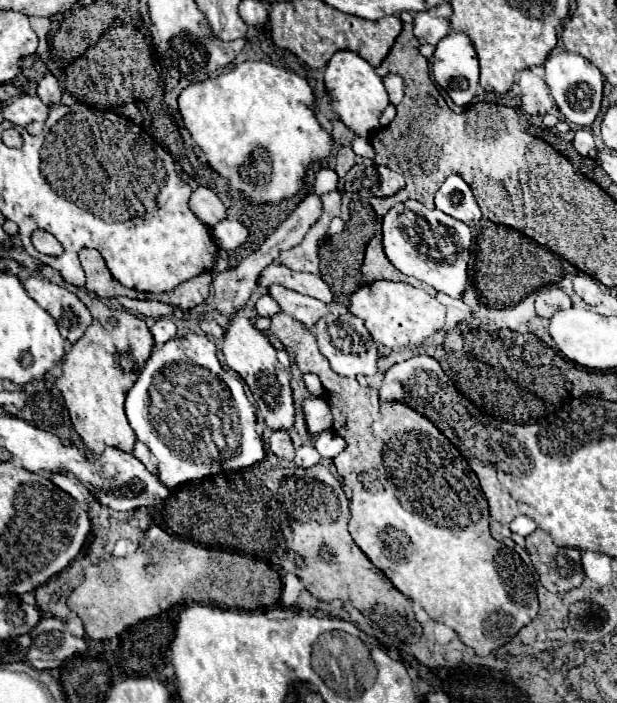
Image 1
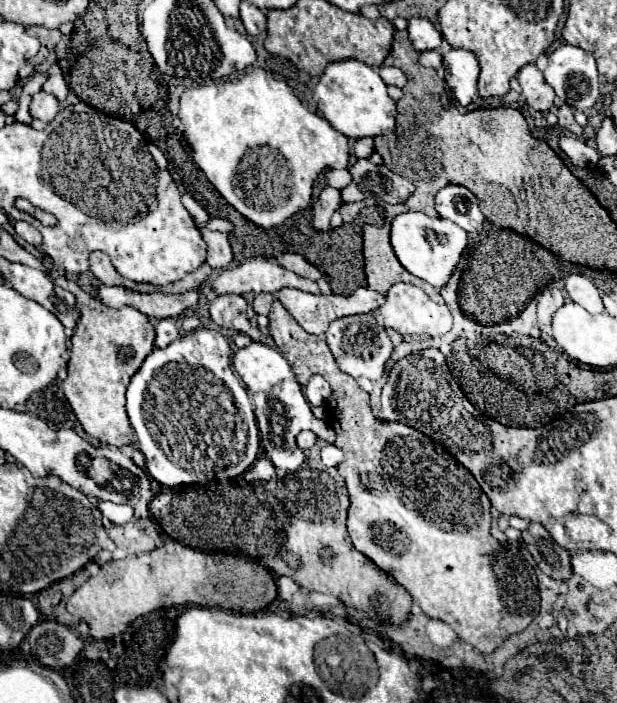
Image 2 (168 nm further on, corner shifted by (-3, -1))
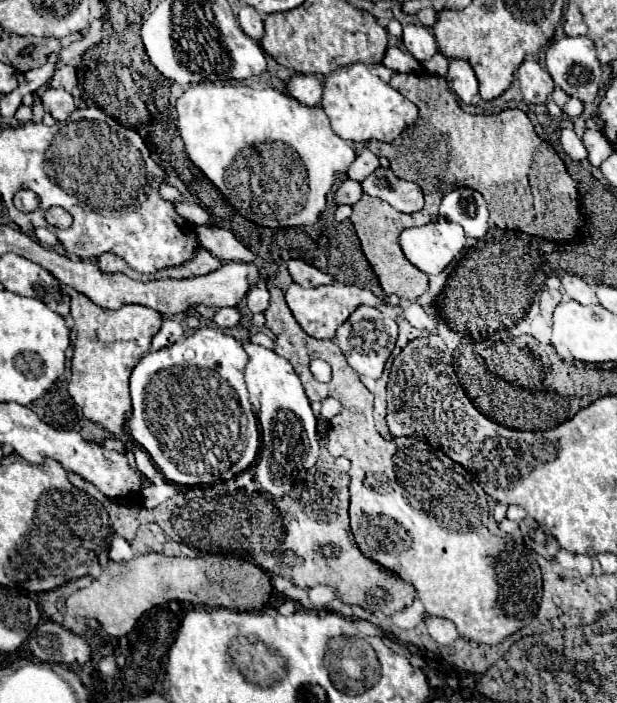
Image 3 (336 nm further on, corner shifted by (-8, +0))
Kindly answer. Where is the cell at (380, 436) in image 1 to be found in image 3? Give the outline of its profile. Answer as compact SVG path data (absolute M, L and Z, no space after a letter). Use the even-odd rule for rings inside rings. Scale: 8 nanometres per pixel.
M269 286L269 292L271 304L263 314L267 318L265 326L277 336L273 350L291 362L309 400L323 400L333 396L343 404L341 414L329 422L331 426L327 432L327 450L333 458L345 456L351 460L349 518L359 550L373 562L409 582L417 590L417 596L423 602L427 614L453 620L459 636L465 640L495 646L503 642L503 638L529 624L541 604L541 576L535 564L535 554L527 548L515 548L511 538L497 538L487 530L487 526L481 522L489 518L487 494L475 480L465 474L459 464L455 464L441 450L435 450L417 438L393 438L389 442L383 440L373 424L373 394L363 386L359 374L347 364L341 348L333 340L309 338L309 334L305 334L293 318L283 292L275 286ZM313 358L321 358L331 364L333 376L327 384L321 384L313 378L309 370L309 362Z

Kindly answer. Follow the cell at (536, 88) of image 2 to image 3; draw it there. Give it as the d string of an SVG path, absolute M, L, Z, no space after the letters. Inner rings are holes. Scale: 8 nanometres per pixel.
M525 60L517 68L519 86L523 92L523 98L533 104L545 104L547 96L553 92L553 80L549 72L535 60Z

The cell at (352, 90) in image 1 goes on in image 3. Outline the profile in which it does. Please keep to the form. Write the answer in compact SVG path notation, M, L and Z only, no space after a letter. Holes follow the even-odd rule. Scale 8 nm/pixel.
M351 64L337 68L325 80L323 88L323 110L331 120L331 128L337 136L353 142L393 142L407 126L417 120L417 106L411 100L405 100L397 90L371 74L365 64Z

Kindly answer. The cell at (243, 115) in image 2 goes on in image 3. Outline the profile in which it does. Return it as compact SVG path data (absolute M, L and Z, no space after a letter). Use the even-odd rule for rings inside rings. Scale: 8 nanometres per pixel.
M220 80L201 82L197 86L191 86L183 92L183 96L177 98L177 130L185 142L185 152L189 156L189 160L213 182L213 186L225 196L225 200L247 220L251 220L253 224L259 226L267 226L267 228L291 228L291 226L307 226L307 224L315 224L319 214L325 210L325 202L327 202L327 192L333 188L335 180L339 174L345 174L347 168L351 166L351 162L355 160L355 150L353 150L353 142L339 138L329 124L327 114L321 108L309 108L303 106L299 102L295 102L293 98L289 98L287 94L275 90L275 88L251 88L244 86L236 81Z

